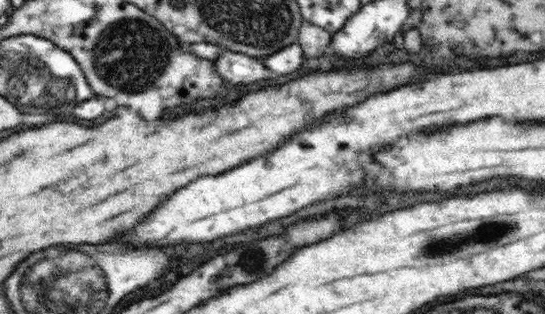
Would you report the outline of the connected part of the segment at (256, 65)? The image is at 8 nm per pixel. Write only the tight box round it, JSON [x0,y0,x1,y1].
[213,50,271,84]

